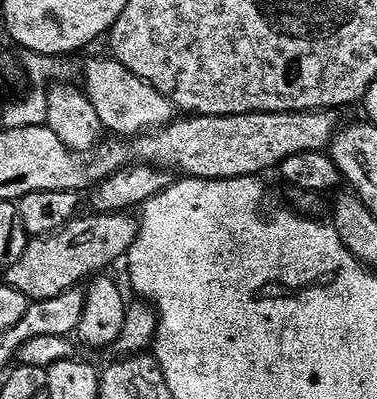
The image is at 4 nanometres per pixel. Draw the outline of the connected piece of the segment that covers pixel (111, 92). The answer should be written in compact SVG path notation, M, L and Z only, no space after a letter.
M106 57L91 60L85 67L83 90L91 105L95 105L95 113L99 113L102 128L110 136L140 137L174 122L173 102L147 81L135 77L135 73L131 73L131 69L127 69L118 59Z

